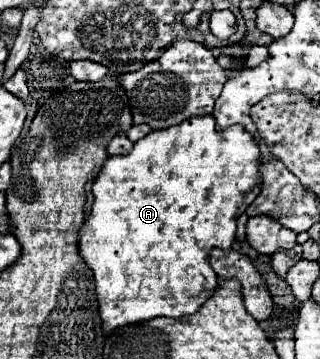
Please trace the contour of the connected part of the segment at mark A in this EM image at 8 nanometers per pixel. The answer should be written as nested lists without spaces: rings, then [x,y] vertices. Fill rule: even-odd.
[[[201,115],[201,117],[191,117],[179,125],[173,125],[169,129],[163,131],[151,131],[149,135],[145,135],[143,139],[139,139],[131,153],[127,155],[117,155],[117,157],[109,157],[103,165],[103,169],[99,171],[97,179],[93,181],[93,205],[91,205],[91,213],[89,217],[83,221],[79,235],[79,249],[81,249],[81,257],[85,259],[85,263],[93,269],[95,273],[95,283],[97,283],[97,299],[99,299],[99,315],[103,319],[103,329],[109,333],[117,327],[135,323],[135,321],[147,321],[147,319],[155,319],[159,315],[163,317],[185,317],[195,313],[201,303],[213,293],[213,289],[217,287],[217,275],[209,265],[209,251],[219,247],[219,249],[229,249],[235,241],[235,231],[237,231],[237,219],[245,213],[247,205],[253,203],[253,199],[257,197],[257,191],[261,191],[261,173],[259,173],[259,165],[261,165],[261,153],[259,147],[255,143],[255,139],[241,127],[229,127],[225,131],[217,131],[215,129],[215,119],[211,115]]]

